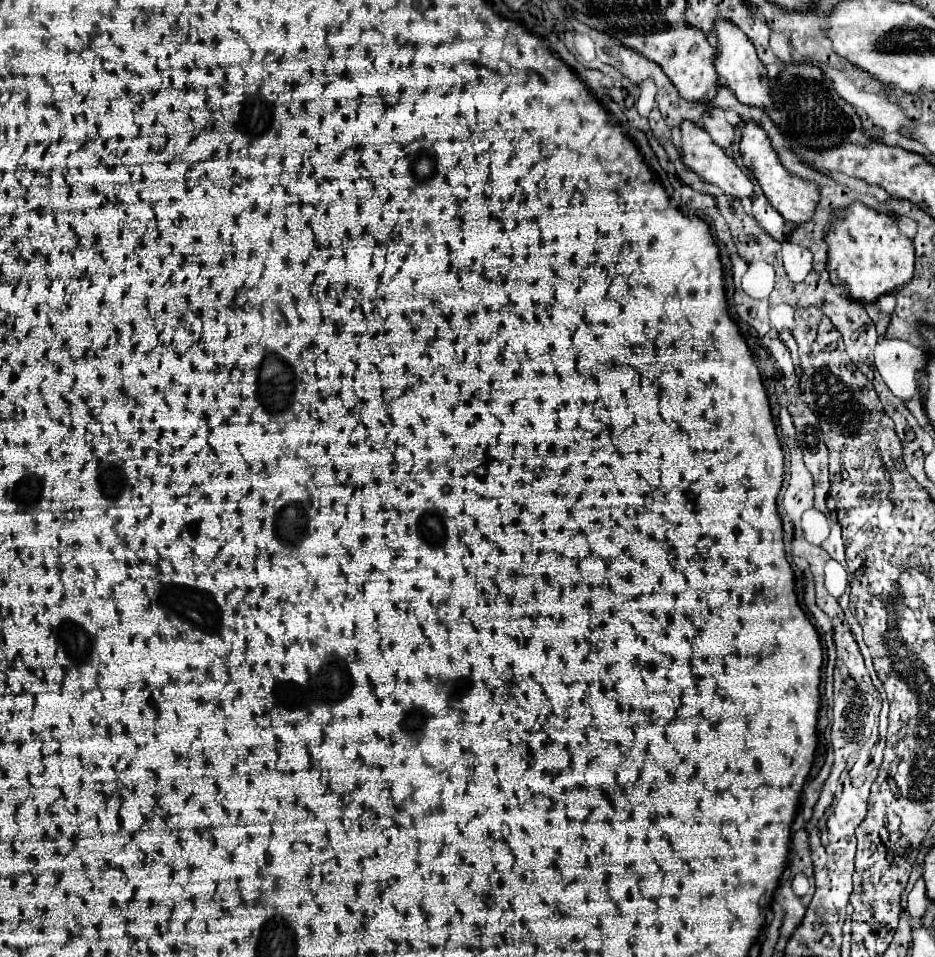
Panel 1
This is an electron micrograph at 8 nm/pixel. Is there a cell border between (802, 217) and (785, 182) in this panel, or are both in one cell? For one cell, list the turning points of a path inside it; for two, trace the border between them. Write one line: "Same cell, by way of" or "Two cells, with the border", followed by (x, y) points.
Same cell, by way of (794, 213)

